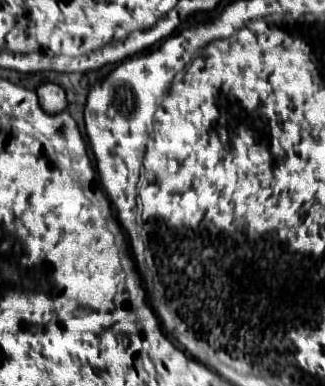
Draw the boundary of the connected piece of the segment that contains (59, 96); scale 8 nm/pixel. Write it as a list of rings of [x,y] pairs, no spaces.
[[[52,82],[42,84],[42,86],[36,88],[36,94],[38,94],[42,108],[50,114],[62,112],[66,108],[66,94],[58,84],[52,84]]]

